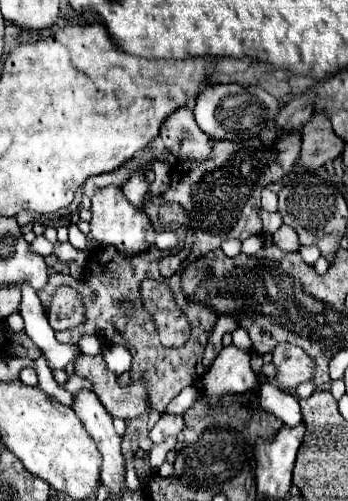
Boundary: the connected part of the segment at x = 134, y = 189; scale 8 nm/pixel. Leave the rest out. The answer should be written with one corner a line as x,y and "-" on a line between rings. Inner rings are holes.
139,167
139,169
121,185
121,191
123,191
125,199
127,199
131,205
141,207
143,197
145,197
145,193
149,191
149,183
145,181
145,171
143,171
143,167

